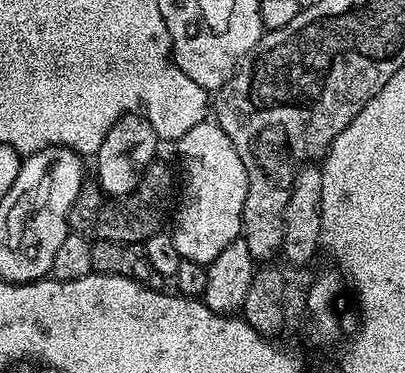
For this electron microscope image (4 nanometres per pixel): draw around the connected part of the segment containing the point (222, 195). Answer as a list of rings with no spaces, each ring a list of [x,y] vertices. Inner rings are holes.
[[[205,120],[183,134],[178,139],[179,146],[184,166],[188,169],[182,178],[188,183],[188,198],[182,194],[178,198],[184,210],[188,210],[188,214],[239,214],[243,218],[248,177],[238,152],[234,152],[234,144],[230,144],[230,136],[226,136],[215,121]]]

